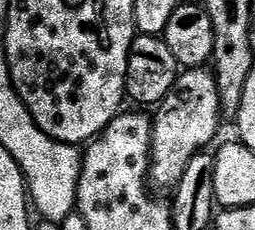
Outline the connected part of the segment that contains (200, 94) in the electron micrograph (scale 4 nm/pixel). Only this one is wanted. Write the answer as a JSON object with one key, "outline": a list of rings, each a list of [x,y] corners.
{"outline":[[[191,67],[183,70],[178,76],[176,85],[168,89],[168,97],[159,103],[152,115],[152,130],[150,132],[150,174],[149,182],[158,187],[177,188],[184,177],[184,169],[188,169],[188,161],[192,157],[203,154],[206,147],[218,135],[218,126],[223,126],[224,120],[220,109],[220,93],[216,89],[213,70],[206,67]]]}

